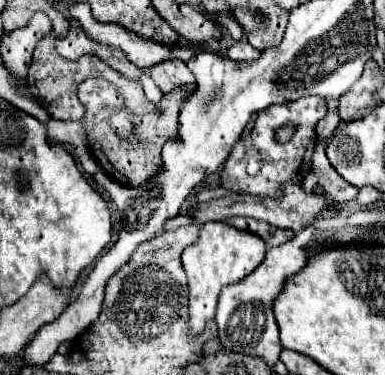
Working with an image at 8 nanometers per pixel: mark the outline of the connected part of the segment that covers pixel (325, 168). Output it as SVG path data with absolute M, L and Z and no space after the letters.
M317 141L311 171L317 175L317 185L321 189L321 195L333 203L351 201L359 191L357 187L347 185L347 181L343 181L343 177L339 177L339 173L335 173L335 169L331 169L331 163L325 155L325 143Z

